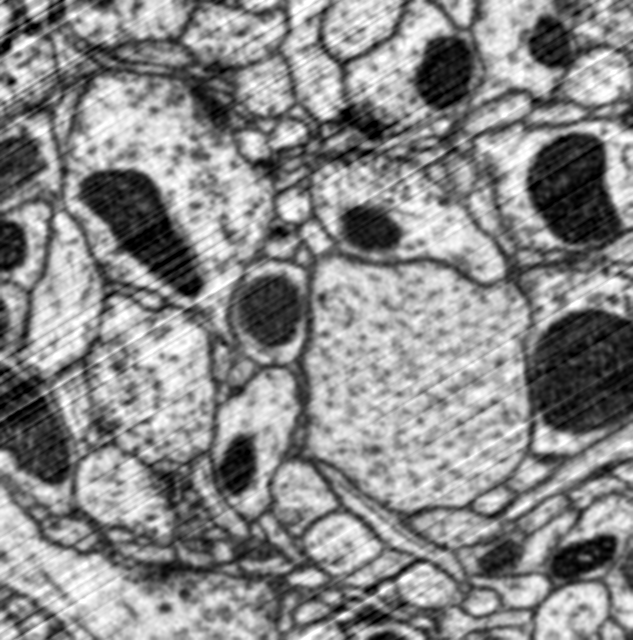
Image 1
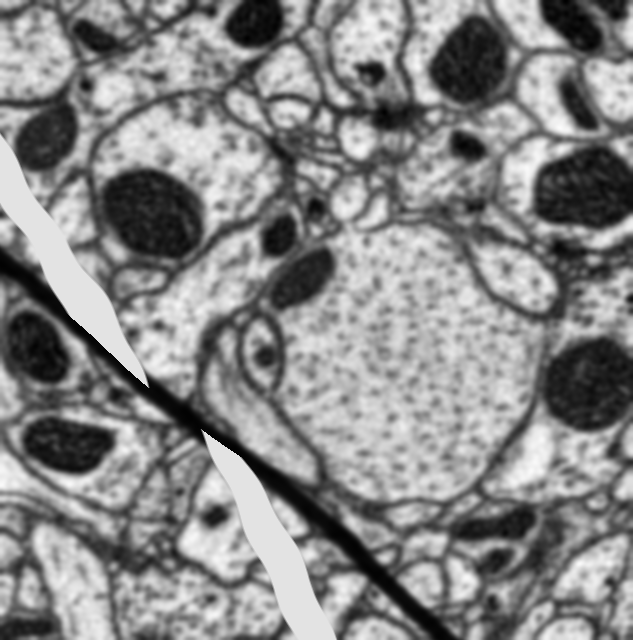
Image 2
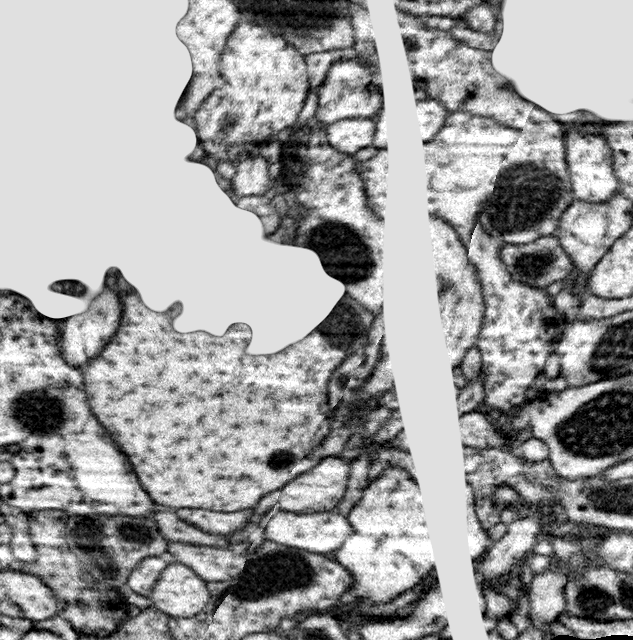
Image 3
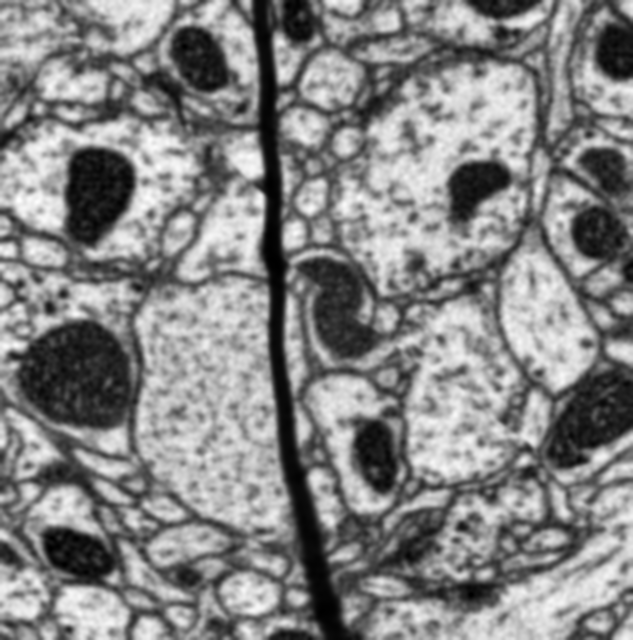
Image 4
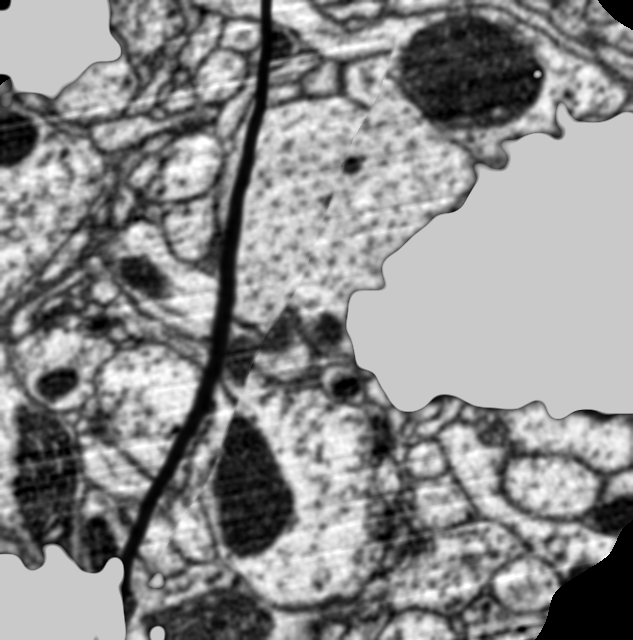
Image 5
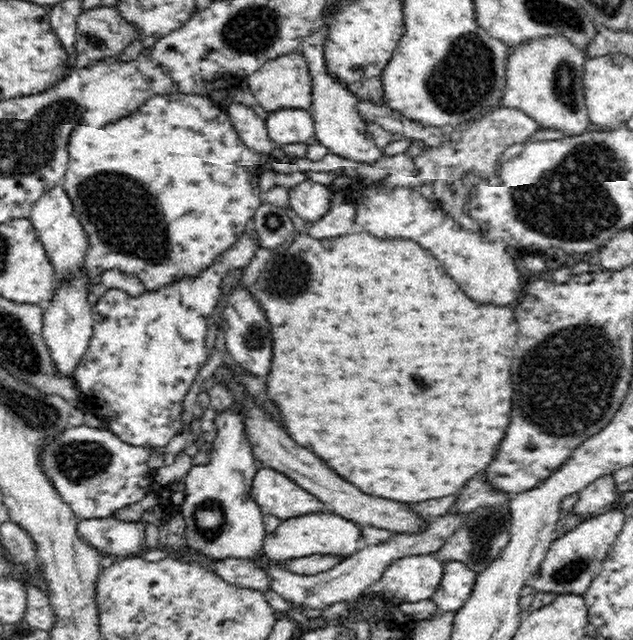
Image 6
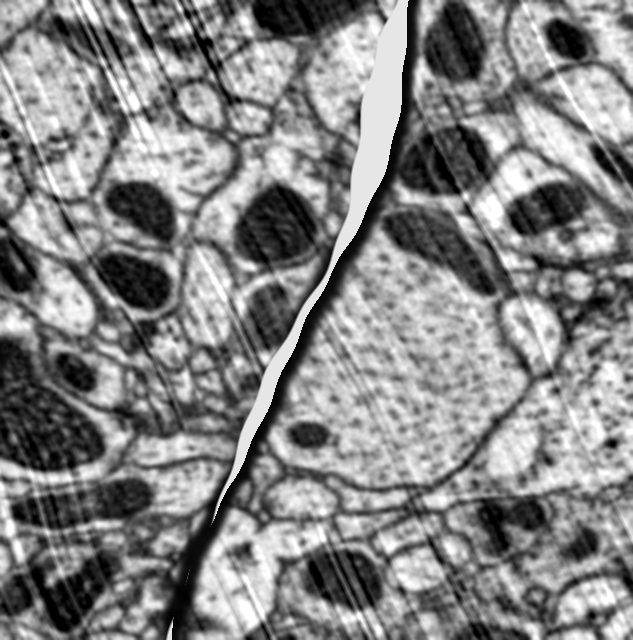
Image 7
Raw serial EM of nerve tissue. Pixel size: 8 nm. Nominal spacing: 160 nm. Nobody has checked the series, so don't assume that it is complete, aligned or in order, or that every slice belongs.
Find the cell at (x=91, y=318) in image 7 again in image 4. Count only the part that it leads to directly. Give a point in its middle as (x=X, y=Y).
(x=583, y=231)

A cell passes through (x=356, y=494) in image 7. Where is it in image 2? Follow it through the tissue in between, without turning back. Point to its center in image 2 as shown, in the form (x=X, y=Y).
(x=407, y=517)

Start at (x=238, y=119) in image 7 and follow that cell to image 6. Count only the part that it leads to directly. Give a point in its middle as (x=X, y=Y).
(x=286, y=126)

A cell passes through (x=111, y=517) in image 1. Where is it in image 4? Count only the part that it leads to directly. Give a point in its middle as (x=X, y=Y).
(x=469, y=540)

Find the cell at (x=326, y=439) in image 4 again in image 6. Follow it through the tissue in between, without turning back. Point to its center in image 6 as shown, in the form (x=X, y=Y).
(x=222, y=522)

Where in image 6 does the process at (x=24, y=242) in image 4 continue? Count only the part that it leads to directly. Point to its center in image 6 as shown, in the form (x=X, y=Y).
(x=625, y=248)

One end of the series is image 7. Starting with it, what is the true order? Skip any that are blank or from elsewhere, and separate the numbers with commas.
7, 3, 2, 6, 5, 1, 4

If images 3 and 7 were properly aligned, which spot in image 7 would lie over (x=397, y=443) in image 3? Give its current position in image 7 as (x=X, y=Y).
(x=224, y=455)

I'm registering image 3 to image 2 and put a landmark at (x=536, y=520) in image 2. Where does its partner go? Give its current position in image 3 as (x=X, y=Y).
(x=78, y=532)

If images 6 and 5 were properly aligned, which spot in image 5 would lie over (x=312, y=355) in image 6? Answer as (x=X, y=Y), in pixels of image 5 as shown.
(x=268, y=301)

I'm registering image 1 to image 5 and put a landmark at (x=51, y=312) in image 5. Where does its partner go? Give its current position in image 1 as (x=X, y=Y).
(x=143, y=524)

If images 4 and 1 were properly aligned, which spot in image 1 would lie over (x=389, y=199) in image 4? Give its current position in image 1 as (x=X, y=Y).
(x=205, y=208)

